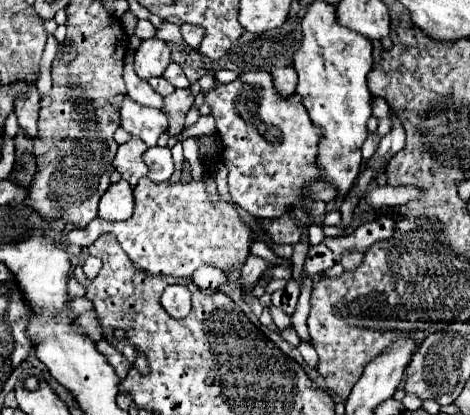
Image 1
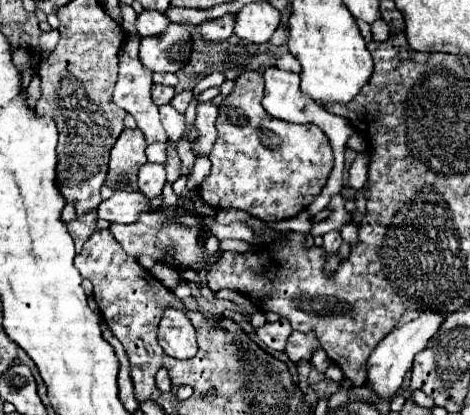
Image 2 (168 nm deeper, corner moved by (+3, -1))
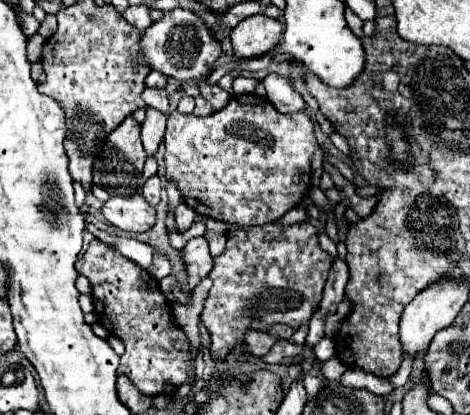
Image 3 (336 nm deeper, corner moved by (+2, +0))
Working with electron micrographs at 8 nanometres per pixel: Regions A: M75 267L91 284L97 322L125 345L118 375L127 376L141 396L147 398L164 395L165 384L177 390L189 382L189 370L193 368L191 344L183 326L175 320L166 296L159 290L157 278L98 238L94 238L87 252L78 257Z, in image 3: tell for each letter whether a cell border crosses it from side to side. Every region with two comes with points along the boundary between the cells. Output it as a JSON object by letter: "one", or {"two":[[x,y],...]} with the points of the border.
{"A":"one"}

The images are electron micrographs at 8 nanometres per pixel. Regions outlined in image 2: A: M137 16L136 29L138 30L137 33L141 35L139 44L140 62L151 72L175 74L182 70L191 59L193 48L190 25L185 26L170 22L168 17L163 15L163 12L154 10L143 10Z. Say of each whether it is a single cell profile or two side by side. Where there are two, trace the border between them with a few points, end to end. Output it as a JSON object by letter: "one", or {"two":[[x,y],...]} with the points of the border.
{"A":{"two":[[171,22],[157,34],[141,38]]}}

